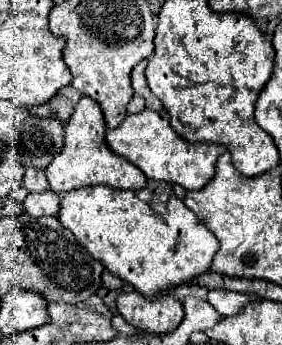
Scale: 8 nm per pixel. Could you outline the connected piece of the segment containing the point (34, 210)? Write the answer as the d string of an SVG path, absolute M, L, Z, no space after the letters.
M47 190L43 194L29 194L23 206L29 216L39 218L39 216L55 216L59 212L59 202L61 202L61 196Z

